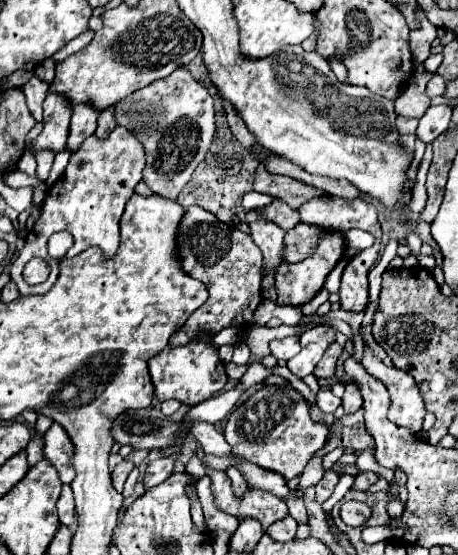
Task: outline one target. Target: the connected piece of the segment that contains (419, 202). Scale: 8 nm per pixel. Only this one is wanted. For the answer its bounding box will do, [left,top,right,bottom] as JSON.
[409,144,433,213]

